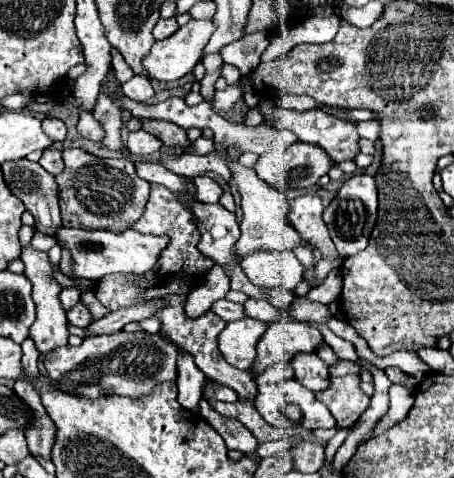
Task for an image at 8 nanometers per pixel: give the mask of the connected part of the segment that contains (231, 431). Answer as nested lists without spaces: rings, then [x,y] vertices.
[[[201,399],[201,405],[199,405],[199,407],[201,407],[201,409],[199,409],[199,415],[223,437],[227,449],[239,449],[241,453],[257,459],[257,457],[253,455],[253,451],[257,449],[257,443],[259,443],[259,441],[253,437],[253,433],[251,433],[245,425],[241,425],[237,419],[221,417],[219,413],[215,413],[215,411],[211,409],[211,405],[209,405],[205,399]]]

